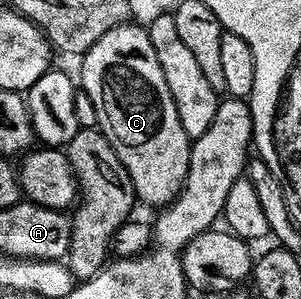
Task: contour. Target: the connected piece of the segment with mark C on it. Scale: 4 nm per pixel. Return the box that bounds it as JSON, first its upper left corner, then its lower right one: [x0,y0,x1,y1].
[78,22,192,206]

